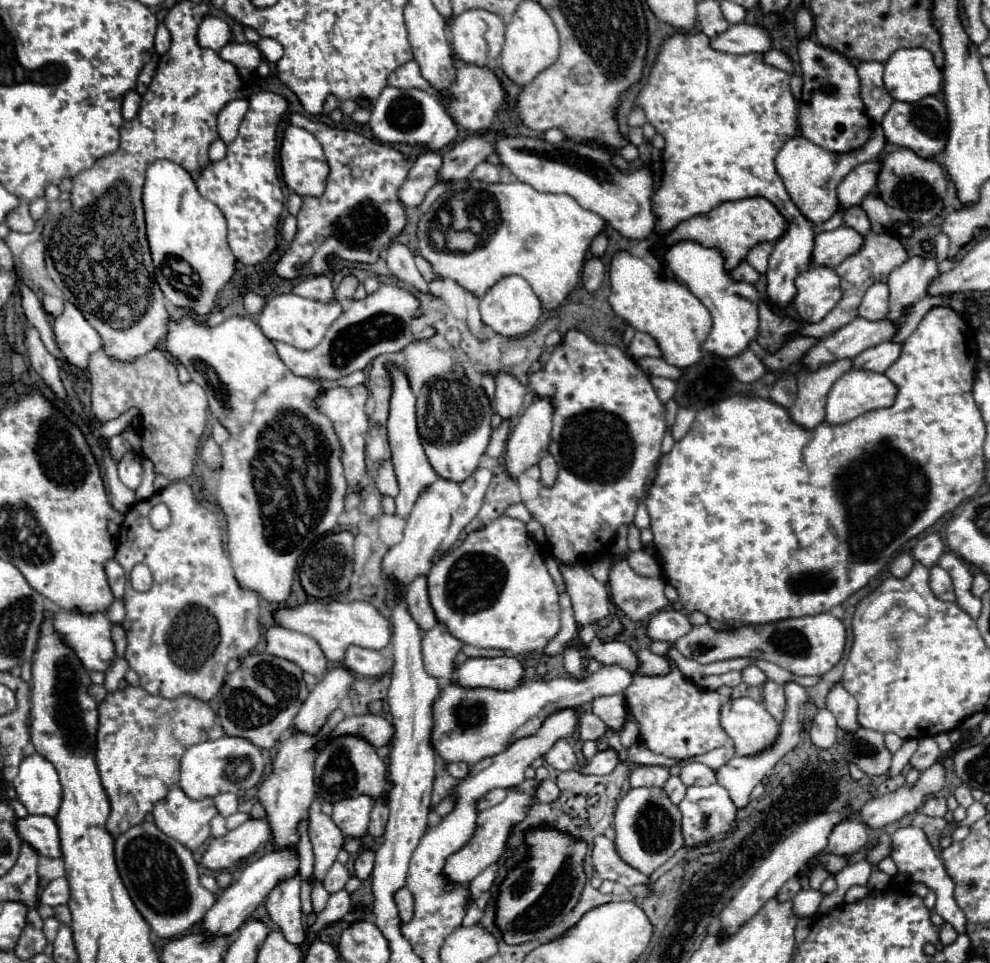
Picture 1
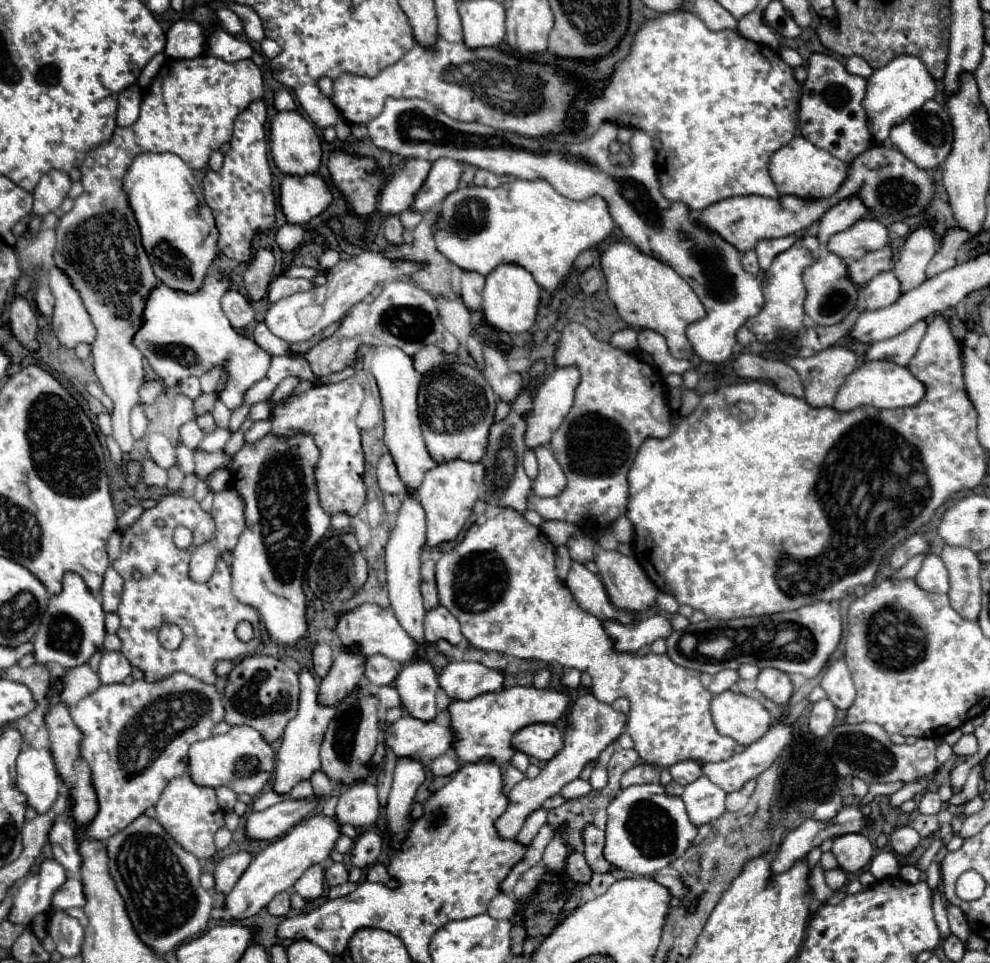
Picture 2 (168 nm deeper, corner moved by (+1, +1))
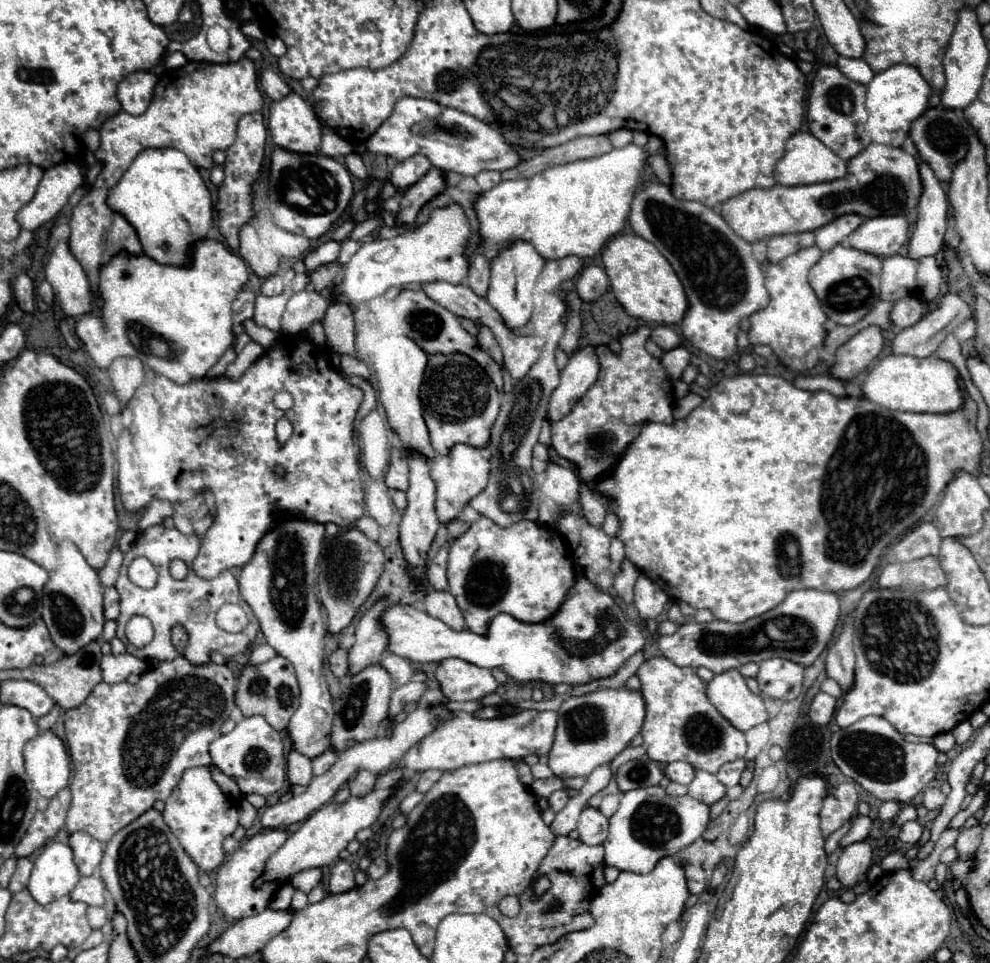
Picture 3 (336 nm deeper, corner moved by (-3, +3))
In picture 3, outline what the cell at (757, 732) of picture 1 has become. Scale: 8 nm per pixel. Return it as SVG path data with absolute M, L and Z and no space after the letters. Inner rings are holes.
M738 669L714 675L714 679L706 683L706 697L740 731L768 721L764 701L748 689Z

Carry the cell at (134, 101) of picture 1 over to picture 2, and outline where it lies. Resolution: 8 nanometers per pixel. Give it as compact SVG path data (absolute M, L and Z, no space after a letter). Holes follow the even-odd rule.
M130 85L120 93L118 97L118 125L128 127L132 125L140 115L140 101L142 101L142 89L138 85Z

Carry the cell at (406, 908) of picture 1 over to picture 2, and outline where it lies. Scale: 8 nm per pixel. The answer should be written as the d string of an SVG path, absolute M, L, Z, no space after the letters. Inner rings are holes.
M374 865L374 867L370 867L366 877L368 877L368 881L382 883L382 885L386 885L388 889L396 889L396 887L398 887L396 879L394 879L394 877L388 873L388 869L386 869L384 865Z

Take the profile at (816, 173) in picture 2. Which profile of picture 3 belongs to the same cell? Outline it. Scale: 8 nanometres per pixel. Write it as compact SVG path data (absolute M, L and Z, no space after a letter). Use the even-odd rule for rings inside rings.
M796 133L786 143L786 153L776 163L774 179L780 185L808 185L808 183L820 183L820 181L834 181L842 179L846 175L846 161L836 157L824 143L820 143L812 133Z

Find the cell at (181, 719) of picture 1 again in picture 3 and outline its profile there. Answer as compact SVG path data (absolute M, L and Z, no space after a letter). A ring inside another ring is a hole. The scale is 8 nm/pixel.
M178 655L172 661L162 661L156 669L150 669L146 673L140 675L138 683L116 683L116 685L108 685L108 683L98 683L92 693L88 695L88 699L66 711L66 737L68 737L68 747L70 747L70 755L72 755L72 765L74 765L74 779L70 783L70 791L72 791L72 803L68 809L68 817L66 817L66 831L68 833L76 833L76 831L84 831L88 835L92 835L94 839L108 843L114 833L118 833L122 827L126 827L128 823L132 823L136 817L140 817L144 811L152 809L154 801L166 801L168 795L172 793L172 789L178 785L178 781L182 779L182 773L190 767L204 767L210 765L210 753L208 753L208 745L220 735L220 727L222 723L230 717L232 709L234 709L234 693L236 693L236 675L232 673L232 669L228 665L216 665L216 663L204 663L204 665L192 665L184 655Z

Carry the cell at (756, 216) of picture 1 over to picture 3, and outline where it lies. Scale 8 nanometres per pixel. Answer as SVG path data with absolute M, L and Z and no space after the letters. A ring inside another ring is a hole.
M872 143L860 155L848 161L848 173L842 179L796 187L776 185L770 189L750 189L722 203L720 213L742 239L756 243L774 235L816 231L818 227L848 213L856 213L866 219L880 215L906 215L916 209L920 193L922 183L918 159L906 153L902 147Z

